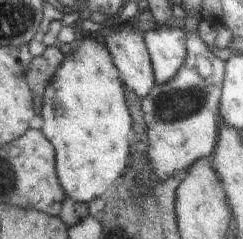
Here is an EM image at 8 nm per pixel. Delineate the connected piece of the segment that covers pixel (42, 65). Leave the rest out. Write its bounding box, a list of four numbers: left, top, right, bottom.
[29,45,67,115]

